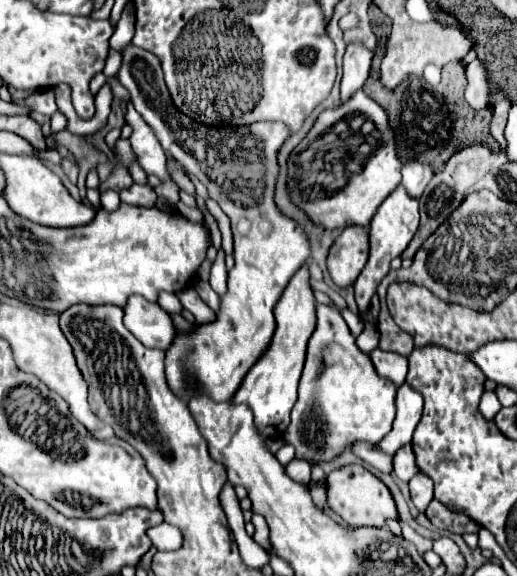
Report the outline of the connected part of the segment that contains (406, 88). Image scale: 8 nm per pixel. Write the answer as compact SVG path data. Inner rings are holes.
M380 40L380 46L376 48L370 76L364 84L364 94L372 100L376 100L386 112L390 120L390 128L396 136L396 152L402 160L402 164L410 160L420 160L432 166L434 172L440 172L444 164L462 148L470 144L484 144L488 148L498 148L498 142L488 134L490 116L476 114L464 100L464 88L466 88L466 76L462 62L446 64L444 76L438 86L428 86L424 78L406 78L402 82L402 92L390 92L384 90L380 84L380 60L384 56L384 42Z

